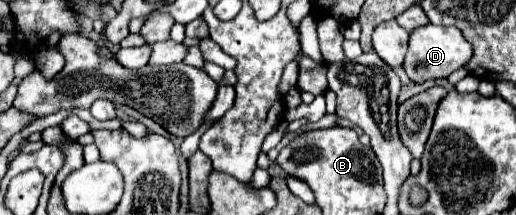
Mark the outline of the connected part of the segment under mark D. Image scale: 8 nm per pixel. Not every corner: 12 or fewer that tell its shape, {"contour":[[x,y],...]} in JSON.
{"contour":[[419,26],[403,62],[413,82],[447,78],[473,56],[453,26]]}

